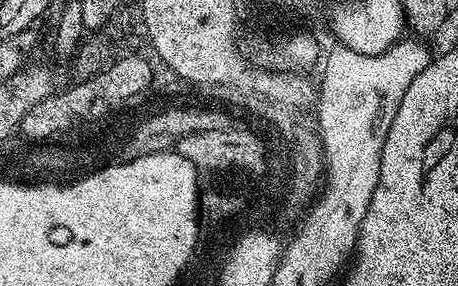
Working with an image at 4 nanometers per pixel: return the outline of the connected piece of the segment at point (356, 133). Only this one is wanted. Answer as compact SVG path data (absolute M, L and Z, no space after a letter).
M400 40L394 42L391 47L380 54L362 54L361 52L353 52L353 48L348 46L336 45L335 50L331 50L327 54L327 63L323 66L323 79L317 82L317 107L319 106L319 126L317 125L317 133L320 143L323 146L323 157L326 159L325 167L325 185L322 187L321 193L318 195L317 201L310 207L315 214L315 228L309 228L315 236L315 242L321 242L321 246L335 246L335 252L345 248L345 246L354 247L359 240L359 229L349 228L349 208L353 208L351 212L361 212L365 214L369 208L369 204L373 200L373 192L377 188L377 180L381 172L381 152L385 148L385 136L389 136L389 124L393 124L393 116L397 116L397 108L401 108L401 99L405 96L405 92L409 92L409 84L413 84L413 80L417 80L417 76L421 72L425 72L425 68L431 62L433 57L432 51L429 52L422 46L422 41L411 40L415 42L407 42L408 40Z

